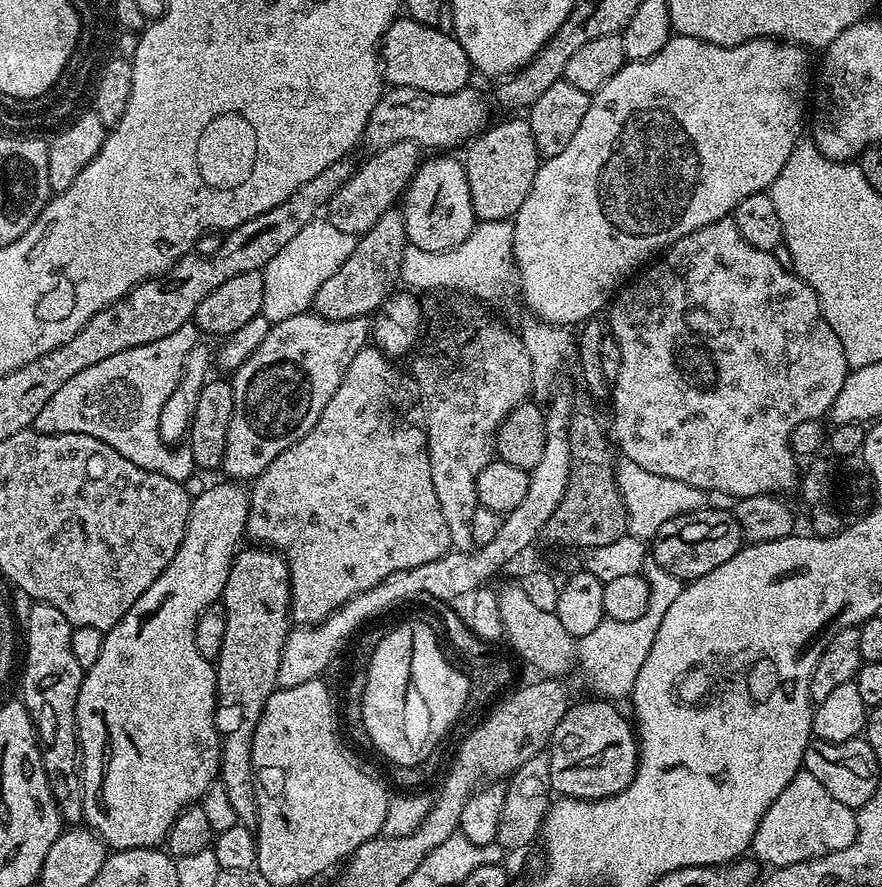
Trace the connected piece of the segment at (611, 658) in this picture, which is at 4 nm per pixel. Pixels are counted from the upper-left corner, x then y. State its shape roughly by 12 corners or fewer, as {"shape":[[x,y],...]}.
{"shape":[[646,560],[652,598],[634,622],[606,618],[579,637],[593,693],[631,697],[654,634],[685,581]]}

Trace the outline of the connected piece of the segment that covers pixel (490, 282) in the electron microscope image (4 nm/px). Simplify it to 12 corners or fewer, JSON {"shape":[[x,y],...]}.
{"shape":[[481,220],[459,246],[402,254],[400,284],[484,302],[515,297],[512,220]]}

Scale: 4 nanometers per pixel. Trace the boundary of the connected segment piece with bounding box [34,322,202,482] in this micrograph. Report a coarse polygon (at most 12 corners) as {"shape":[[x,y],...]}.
{"shape":[[195,323],[74,374],[35,431],[90,434],[188,482],[160,419],[202,340]]}

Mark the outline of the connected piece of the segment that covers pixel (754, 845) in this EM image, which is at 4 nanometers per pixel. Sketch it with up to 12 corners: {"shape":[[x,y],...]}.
{"shape":[[801,770],[750,848],[777,869],[846,850],[856,812]]}

